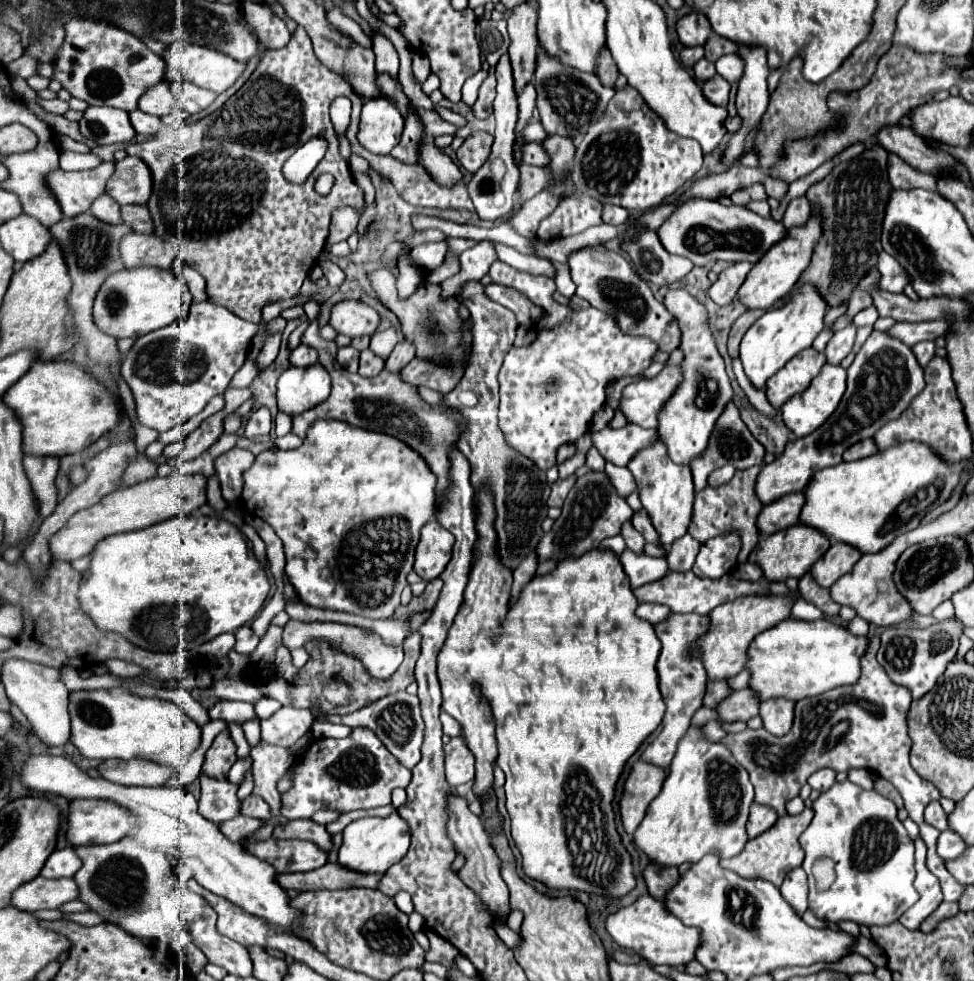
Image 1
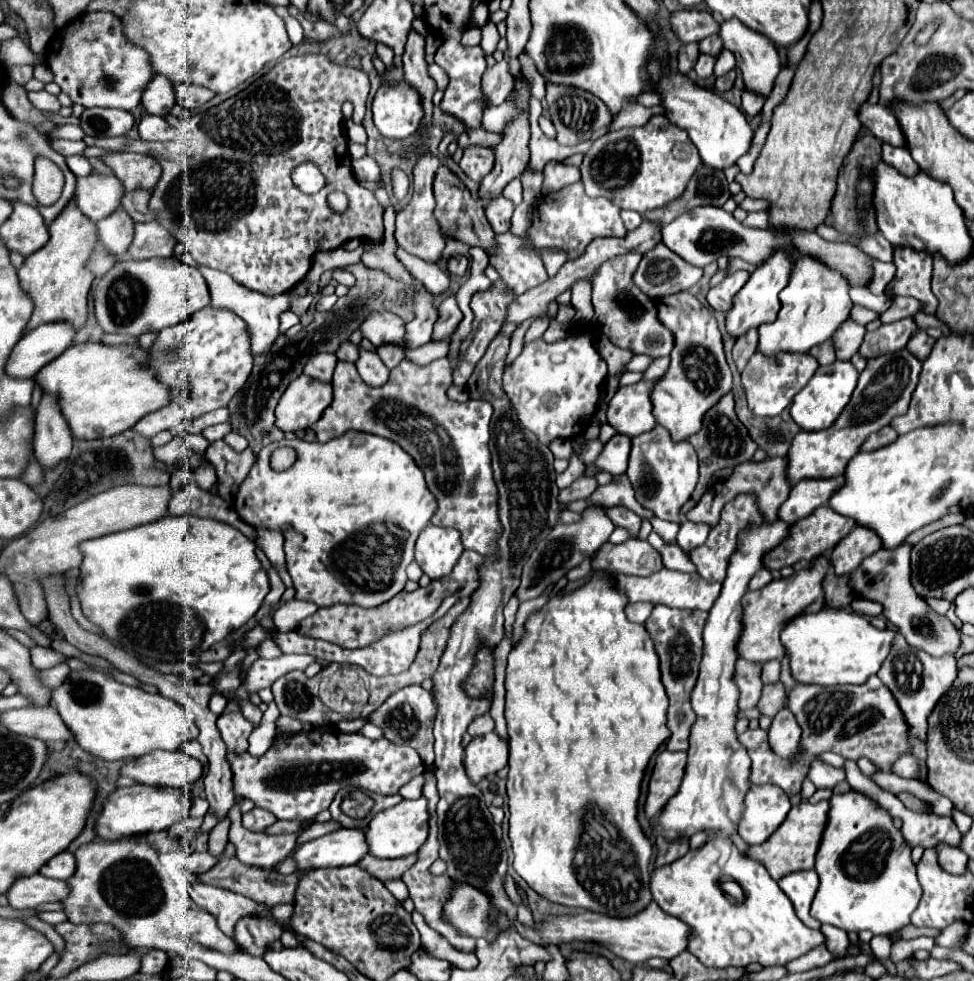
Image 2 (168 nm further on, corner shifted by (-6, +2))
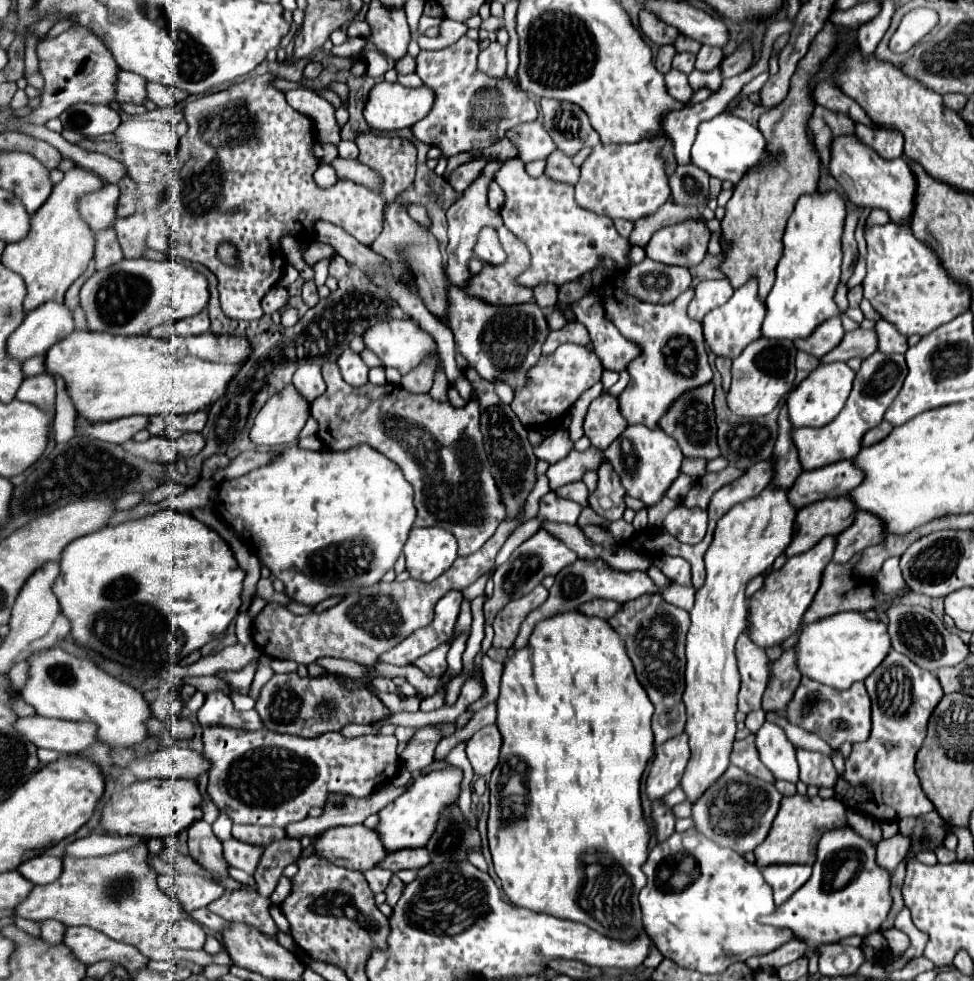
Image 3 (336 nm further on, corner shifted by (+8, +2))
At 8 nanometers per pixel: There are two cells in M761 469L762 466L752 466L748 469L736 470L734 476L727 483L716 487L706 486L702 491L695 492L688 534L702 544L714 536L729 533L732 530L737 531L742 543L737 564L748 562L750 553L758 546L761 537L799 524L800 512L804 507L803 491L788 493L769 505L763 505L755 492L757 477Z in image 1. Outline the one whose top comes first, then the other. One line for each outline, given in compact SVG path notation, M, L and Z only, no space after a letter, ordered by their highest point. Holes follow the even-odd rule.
M752 466L748 469L736 470L734 476L727 483L716 487L706 486L702 491L695 492L688 534L702 544L714 536L729 533L732 530L737 531L741 536L742 543L737 564L748 562L750 553L758 546L761 539L757 518L763 509L763 503L755 492L757 477L761 469L762 466Z
M796 491L782 496L781 499L776 499L769 505L763 505L757 518L760 536L769 536L799 524L800 512L804 503L803 491Z

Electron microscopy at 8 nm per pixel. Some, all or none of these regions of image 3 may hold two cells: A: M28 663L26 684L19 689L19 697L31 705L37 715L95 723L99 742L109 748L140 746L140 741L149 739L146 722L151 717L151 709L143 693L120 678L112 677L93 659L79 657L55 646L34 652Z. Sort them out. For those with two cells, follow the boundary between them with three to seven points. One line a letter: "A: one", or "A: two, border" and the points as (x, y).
A: one

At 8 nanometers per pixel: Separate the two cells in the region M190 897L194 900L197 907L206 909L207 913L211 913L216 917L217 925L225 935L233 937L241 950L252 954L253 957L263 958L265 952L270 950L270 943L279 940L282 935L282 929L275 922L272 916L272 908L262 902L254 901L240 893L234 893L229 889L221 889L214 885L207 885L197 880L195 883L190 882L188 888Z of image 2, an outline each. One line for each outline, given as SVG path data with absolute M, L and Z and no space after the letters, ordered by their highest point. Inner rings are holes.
M197 880L195 883L190 882L188 890L196 906L206 909L207 913L216 917L219 929L229 937L234 936L237 921L241 921L241 918L260 917L275 921L269 905L229 889L221 889Z
M244 917L237 921L233 939L241 950L253 957L263 958L270 950L270 943L279 940L283 930L275 921L268 918Z

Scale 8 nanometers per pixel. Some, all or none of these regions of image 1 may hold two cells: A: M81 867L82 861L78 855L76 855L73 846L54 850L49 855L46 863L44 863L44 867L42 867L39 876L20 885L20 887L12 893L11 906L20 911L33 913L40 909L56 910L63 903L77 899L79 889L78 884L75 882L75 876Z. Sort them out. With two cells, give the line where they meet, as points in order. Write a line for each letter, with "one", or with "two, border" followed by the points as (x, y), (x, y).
A: two, border (39, 876), (46, 878), (59, 878), (62, 876), (74, 878)

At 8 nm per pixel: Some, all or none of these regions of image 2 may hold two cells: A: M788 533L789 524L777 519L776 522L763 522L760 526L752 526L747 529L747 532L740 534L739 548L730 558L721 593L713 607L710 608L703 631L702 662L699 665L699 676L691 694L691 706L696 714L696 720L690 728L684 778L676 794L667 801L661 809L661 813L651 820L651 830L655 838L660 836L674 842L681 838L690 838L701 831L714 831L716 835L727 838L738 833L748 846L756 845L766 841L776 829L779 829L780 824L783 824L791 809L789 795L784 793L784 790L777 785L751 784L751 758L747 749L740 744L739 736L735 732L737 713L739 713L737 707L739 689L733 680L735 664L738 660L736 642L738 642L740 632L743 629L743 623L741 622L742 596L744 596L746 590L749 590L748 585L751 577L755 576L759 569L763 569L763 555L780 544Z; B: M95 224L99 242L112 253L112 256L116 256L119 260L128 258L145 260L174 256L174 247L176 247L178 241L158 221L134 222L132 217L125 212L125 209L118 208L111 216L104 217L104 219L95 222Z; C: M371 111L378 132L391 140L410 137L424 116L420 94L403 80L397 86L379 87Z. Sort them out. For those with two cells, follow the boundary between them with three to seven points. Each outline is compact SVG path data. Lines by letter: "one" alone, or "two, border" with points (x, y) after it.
A: two, border (751, 784), (743, 798), (744, 809), (738, 824), (739, 833)
B: two, border (135, 222), (133, 224), (132, 239), (126, 250), (128, 257)
C: one

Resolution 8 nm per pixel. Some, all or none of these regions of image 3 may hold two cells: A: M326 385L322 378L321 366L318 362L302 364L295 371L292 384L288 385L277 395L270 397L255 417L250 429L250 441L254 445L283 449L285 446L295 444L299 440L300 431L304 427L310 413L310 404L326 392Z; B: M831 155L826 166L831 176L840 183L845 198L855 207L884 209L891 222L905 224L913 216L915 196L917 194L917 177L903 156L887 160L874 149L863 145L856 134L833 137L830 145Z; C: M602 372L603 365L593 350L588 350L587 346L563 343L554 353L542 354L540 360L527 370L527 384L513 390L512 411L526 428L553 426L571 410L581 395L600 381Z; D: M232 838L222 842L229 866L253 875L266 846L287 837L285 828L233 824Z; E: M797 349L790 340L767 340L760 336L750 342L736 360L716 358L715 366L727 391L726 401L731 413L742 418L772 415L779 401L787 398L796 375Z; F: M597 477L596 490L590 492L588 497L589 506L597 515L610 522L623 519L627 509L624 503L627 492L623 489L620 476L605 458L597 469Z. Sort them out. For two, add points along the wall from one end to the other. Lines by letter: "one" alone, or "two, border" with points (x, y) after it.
A: two, border (292, 383), (295, 390), (309, 404)
B: one
C: one
D: two, border (232, 838), (259, 845), (263, 848)
E: two, border (733, 360), (730, 365), (730, 384), (728, 390)
F: one

